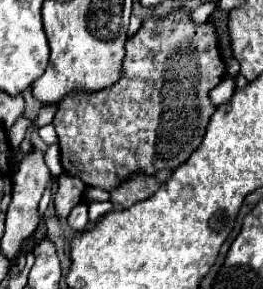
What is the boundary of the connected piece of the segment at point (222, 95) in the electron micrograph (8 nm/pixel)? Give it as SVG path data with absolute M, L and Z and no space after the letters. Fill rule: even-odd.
M227 77L223 79L213 91L211 91L211 101L215 105L221 105L221 103L227 103L235 93L235 77Z

